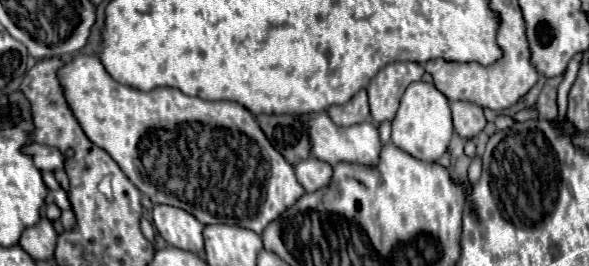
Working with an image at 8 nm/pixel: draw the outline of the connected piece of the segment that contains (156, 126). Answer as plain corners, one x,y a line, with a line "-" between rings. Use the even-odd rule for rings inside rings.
88,54
64,62
58,70
58,80
84,134
114,158
130,182
148,196
152,204
182,208
202,224
242,226
260,234
304,194
304,188
294,176
294,168
272,148
256,118
238,102
210,102
186,96
178,88
168,88
168,92
142,92
112,80
102,60

